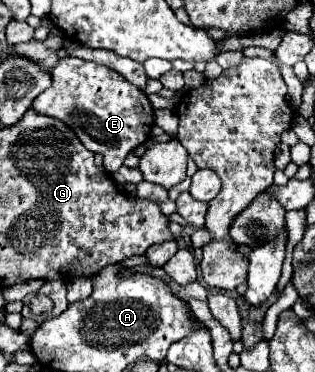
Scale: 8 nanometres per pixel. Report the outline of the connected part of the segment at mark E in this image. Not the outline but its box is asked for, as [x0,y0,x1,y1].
[32,57,154,175]

